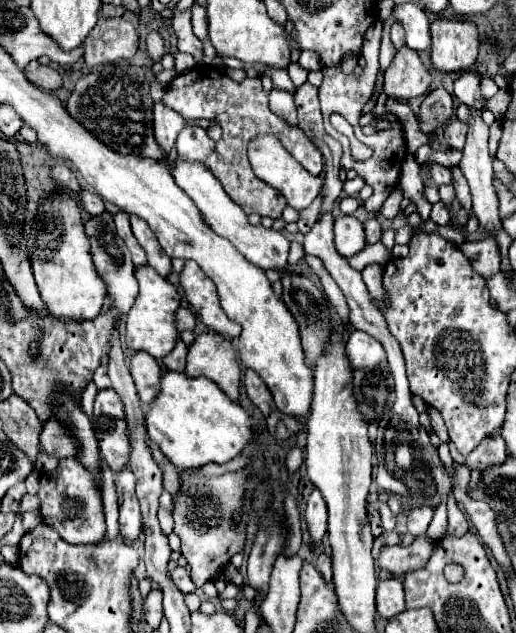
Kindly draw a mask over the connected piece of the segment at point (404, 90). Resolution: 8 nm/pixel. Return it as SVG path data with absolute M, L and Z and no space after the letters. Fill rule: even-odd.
M404 46L398 50L392 64L384 70L384 92L388 96L410 100L428 92L432 76L422 64L418 52Z

